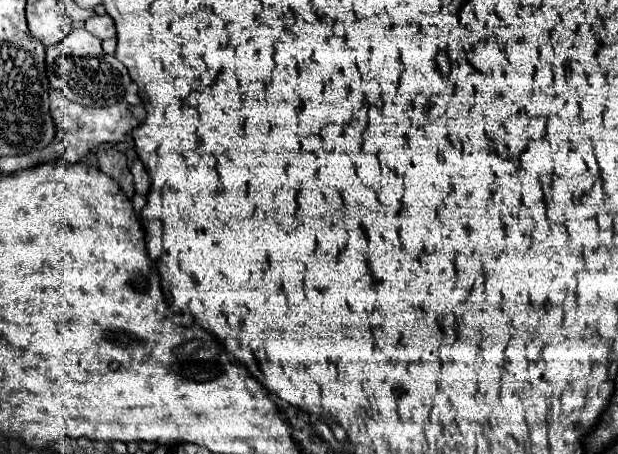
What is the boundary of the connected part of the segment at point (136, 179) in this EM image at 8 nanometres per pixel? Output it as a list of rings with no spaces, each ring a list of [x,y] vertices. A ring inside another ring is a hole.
[[[129,159],[129,171],[133,175],[133,185],[139,195],[147,195],[149,191],[149,175],[139,159]]]

